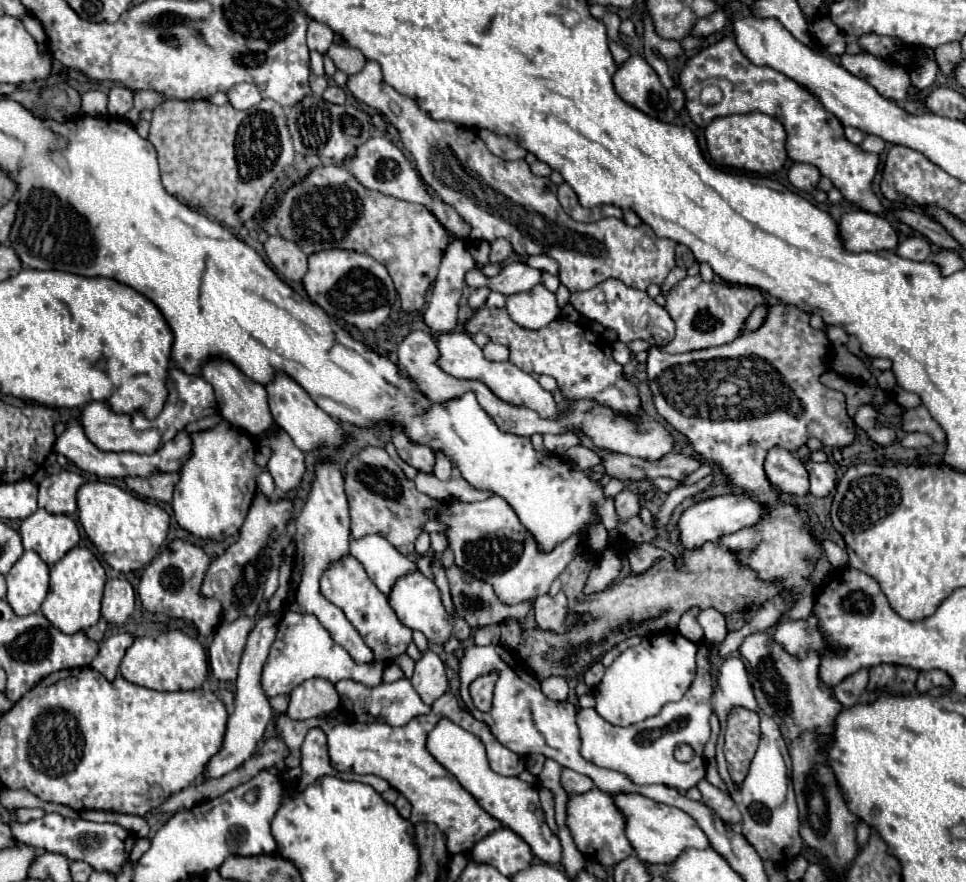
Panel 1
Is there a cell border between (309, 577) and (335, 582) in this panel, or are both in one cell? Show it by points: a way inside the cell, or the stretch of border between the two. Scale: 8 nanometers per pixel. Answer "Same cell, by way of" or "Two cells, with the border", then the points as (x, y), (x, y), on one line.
Two cells, with the border (350, 555), (343, 558), (343, 561), (330, 565), (320, 579), (321, 594), (331, 604), (338, 606), (347, 617), (347, 620), (349, 620)

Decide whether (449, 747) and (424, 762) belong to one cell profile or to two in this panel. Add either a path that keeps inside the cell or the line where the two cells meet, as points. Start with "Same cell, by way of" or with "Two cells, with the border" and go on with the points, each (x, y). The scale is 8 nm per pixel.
Two cells, with the border (455, 776), (440, 762), (435, 760), (435, 757), (429, 752), (426, 745), (428, 735), (440, 722)

